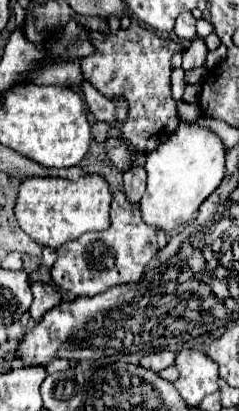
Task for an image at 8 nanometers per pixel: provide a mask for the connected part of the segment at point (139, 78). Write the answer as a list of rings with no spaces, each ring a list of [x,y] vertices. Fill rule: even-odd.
[[[138,23],[110,33],[94,31],[92,43],[100,51],[82,61],[82,73],[86,81],[90,81],[102,95],[124,95],[130,103],[128,121],[124,125],[116,125],[120,127],[122,139],[128,143],[128,147],[142,153],[156,149],[174,133],[180,121],[176,113],[176,101],[170,93],[170,57],[180,51],[180,45],[158,37],[152,29],[140,27]]]

